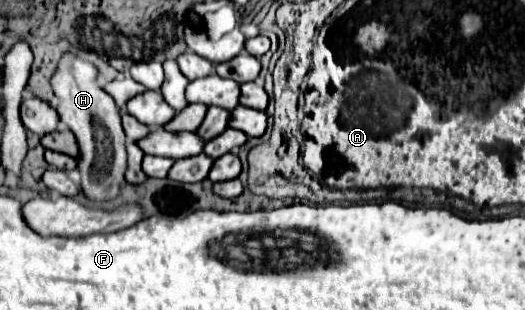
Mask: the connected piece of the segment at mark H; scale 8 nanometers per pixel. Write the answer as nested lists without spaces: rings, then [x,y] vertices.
[[[64,52],[58,58],[58,66],[50,78],[50,84],[52,84],[56,98],[60,100],[56,108],[60,120],[78,138],[78,146],[80,146],[78,170],[80,170],[80,184],[82,184],[84,194],[90,200],[108,200],[118,194],[118,186],[120,182],[124,182],[126,136],[120,124],[118,106],[114,98],[110,98],[110,94],[106,94],[106,90],[98,84],[98,76],[100,72],[92,62],[72,52]]]

